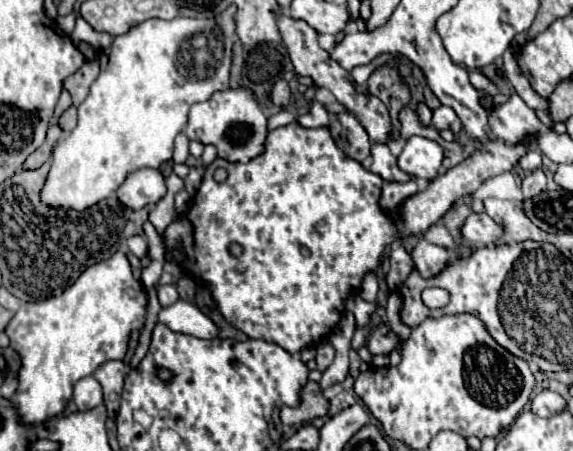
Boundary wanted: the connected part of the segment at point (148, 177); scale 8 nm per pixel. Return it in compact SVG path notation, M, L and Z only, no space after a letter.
M142 168L132 172L126 182L118 188L116 196L124 206L130 206L130 210L140 210L144 206L156 204L166 194L164 176L160 170Z

